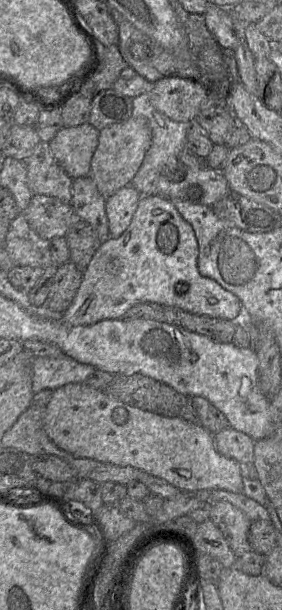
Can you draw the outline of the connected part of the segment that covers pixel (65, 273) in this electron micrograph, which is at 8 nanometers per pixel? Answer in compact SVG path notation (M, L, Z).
M72 262L59 265L44 306L64 313L73 302L83 279L83 270Z

